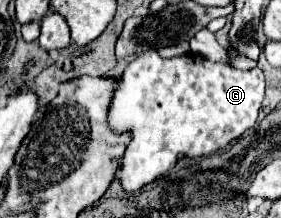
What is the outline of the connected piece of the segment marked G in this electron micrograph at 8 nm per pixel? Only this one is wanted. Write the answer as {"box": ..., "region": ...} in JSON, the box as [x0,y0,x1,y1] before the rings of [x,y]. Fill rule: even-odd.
{"box":[109,50,265,192],"region":[[[155,50],[139,54],[121,76],[109,108],[109,126],[115,132],[129,128],[133,132],[133,142],[117,170],[123,188],[139,192],[171,170],[179,158],[199,158],[223,150],[257,122],[263,96],[265,78],[259,68],[241,72],[197,54],[167,60]]]}

